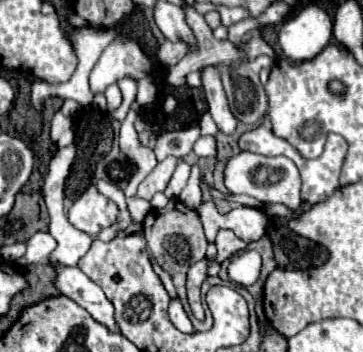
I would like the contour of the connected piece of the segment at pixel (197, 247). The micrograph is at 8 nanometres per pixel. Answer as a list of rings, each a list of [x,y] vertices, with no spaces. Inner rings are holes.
[[[170,199],[164,209],[152,209],[152,211],[146,215],[146,219],[144,219],[144,223],[142,223],[142,231],[144,231],[146,239],[148,239],[148,251],[150,251],[150,255],[156,259],[156,263],[158,263],[166,273],[170,273],[170,277],[172,277],[172,281],[174,281],[174,287],[176,287],[176,291],[178,291],[178,297],[180,297],[180,301],[182,301],[182,305],[184,305],[184,311],[188,313],[188,317],[190,317],[192,325],[196,327],[196,331],[210,330],[213,326],[213,317],[205,302],[206,292],[214,285],[223,285],[223,280],[218,276],[208,276],[203,282],[201,296],[205,311],[204,321],[199,321],[192,315],[190,305],[188,305],[188,301],[186,301],[186,287],[184,287],[188,265],[190,265],[190,263],[196,263],[196,261],[200,261],[200,259],[204,259],[206,245],[208,245],[208,243],[206,243],[206,237],[204,237],[202,223],[200,223],[200,219],[198,219],[198,213],[196,213],[194,209],[188,209],[188,207],[186,207],[184,203],[180,203],[178,199]]]

